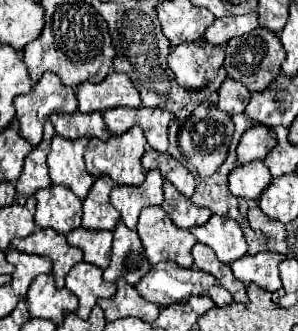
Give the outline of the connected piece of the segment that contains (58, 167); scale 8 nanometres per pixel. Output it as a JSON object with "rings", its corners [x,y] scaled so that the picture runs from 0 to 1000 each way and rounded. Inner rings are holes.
{"rings":[[[195,405],[174,417],[174,453],[161,465],[161,508],[174,556],[228,562],[268,604],[282,604],[315,556],[315,532],[282,502],[282,447],[295,417],[221,423]]]}

